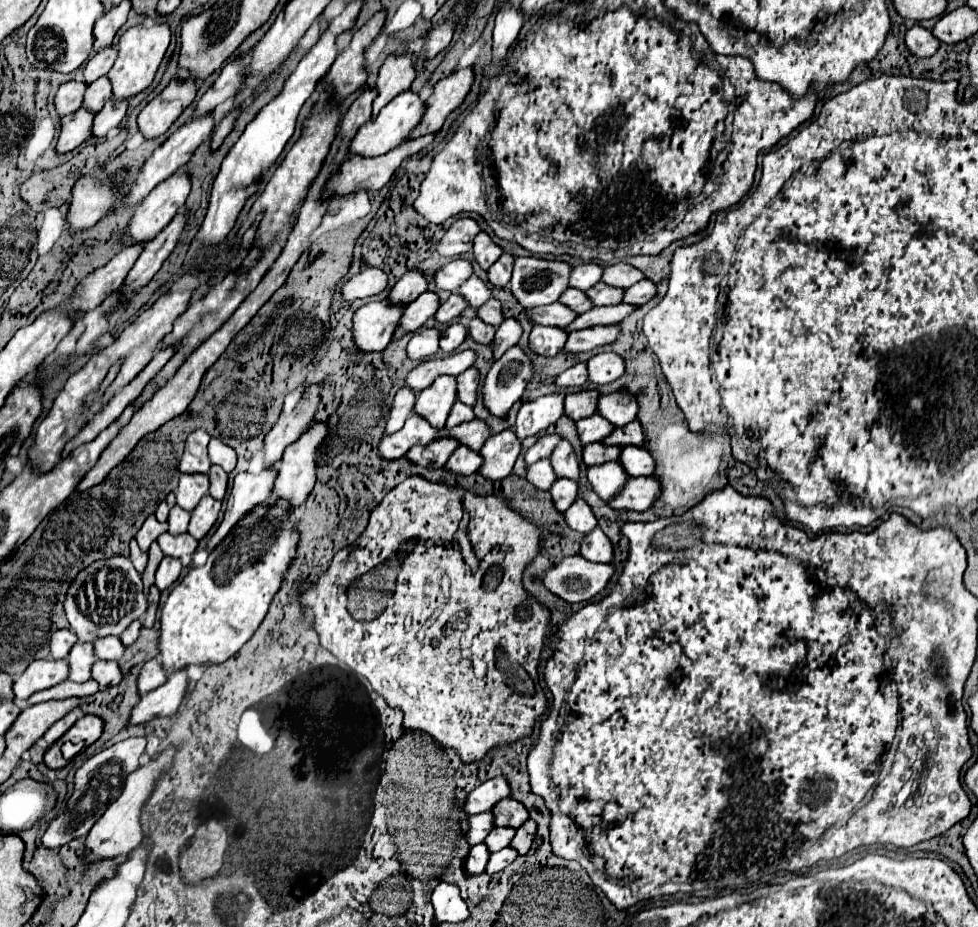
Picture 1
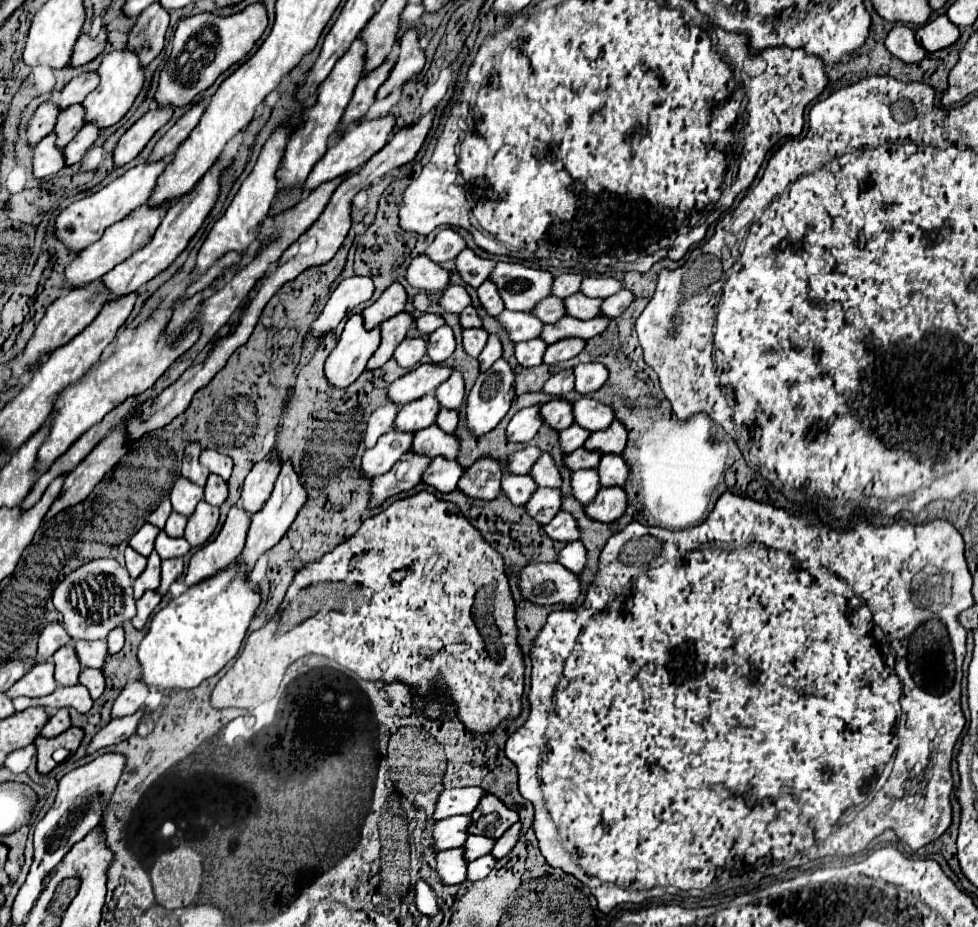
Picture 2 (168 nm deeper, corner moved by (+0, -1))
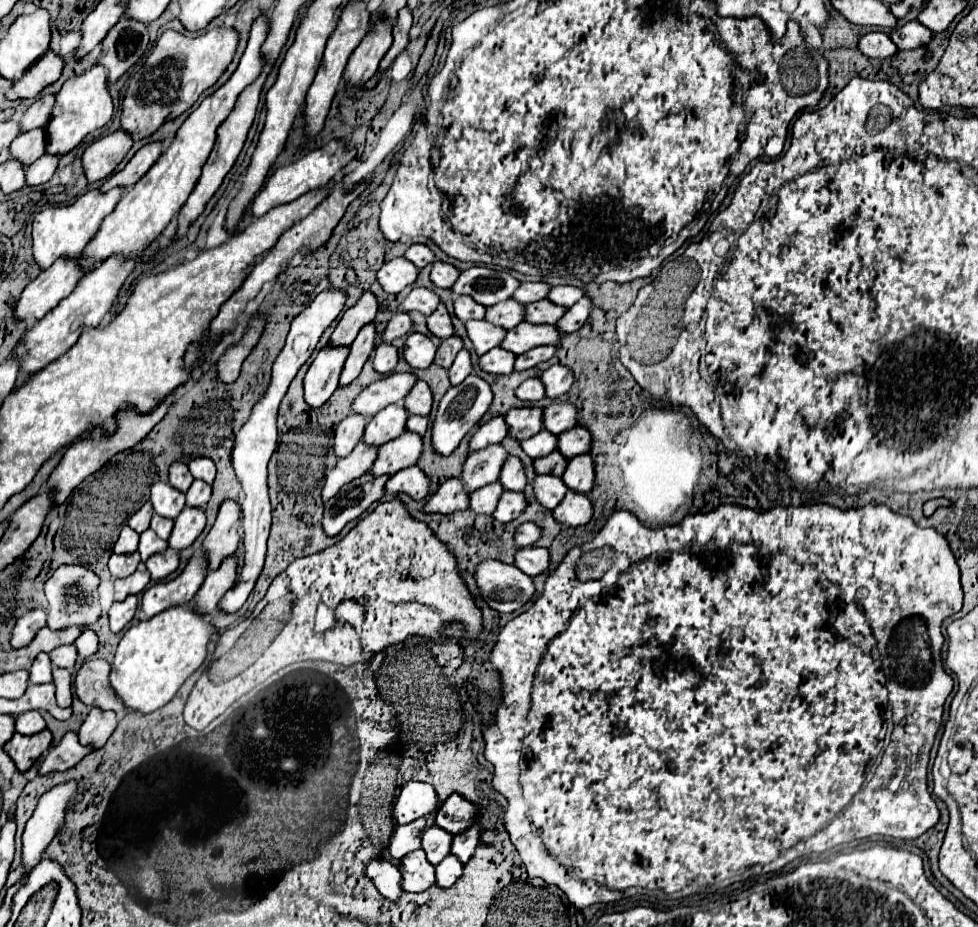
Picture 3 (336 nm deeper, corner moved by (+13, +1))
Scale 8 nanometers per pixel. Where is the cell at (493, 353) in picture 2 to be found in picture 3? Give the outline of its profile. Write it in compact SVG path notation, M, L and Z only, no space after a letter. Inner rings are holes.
M462 349L452 367L450 367L450 383L452 385L460 385L468 375L472 373L472 359L470 359L470 351L468 349Z

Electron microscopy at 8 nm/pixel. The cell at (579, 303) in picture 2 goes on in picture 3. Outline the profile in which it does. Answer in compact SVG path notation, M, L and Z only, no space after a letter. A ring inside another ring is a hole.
M542 299L542 301L536 301L536 303L528 305L528 317L526 317L526 321L556 325L564 313L566 313L564 305L552 305L552 301Z

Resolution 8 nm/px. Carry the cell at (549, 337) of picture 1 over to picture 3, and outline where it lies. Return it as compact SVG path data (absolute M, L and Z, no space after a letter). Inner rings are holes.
M502 347L490 349L488 353L484 353L480 357L482 369L488 371L488 373L496 373L496 375L512 373L514 371L514 361L516 361L516 355L508 349L502 349Z

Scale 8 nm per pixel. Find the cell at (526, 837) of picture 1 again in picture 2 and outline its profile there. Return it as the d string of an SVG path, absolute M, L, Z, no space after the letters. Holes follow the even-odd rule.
M515 823L515 825L509 827L509 829L499 837L499 839L495 839L495 845L493 845L493 851L491 851L495 859L505 857L505 855L513 849L513 845L517 843L519 831L521 831L521 823Z

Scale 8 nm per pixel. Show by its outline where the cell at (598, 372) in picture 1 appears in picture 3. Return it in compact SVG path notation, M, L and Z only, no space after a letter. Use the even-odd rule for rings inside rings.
M552 365L550 369L546 369L540 379L544 381L546 387L546 397L550 399L558 399L562 395L566 395L574 383L574 373L570 367L566 365Z

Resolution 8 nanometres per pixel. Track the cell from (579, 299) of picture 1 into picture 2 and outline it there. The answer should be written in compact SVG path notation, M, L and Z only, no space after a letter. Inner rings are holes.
M549 295L549 299L541 299L541 303L537 303L537 307L533 307L531 313L537 315L541 323L555 323L565 315L565 307L559 297Z

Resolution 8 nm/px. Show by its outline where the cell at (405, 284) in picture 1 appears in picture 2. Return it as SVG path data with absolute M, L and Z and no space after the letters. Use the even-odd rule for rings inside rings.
M393 283L391 287L387 287L383 291L383 295L367 309L361 311L361 317L363 317L363 325L365 329L371 329L371 327L377 327L379 323L383 323L385 319L401 313L405 309L405 303L407 303L407 293L405 289L399 285L399 283Z

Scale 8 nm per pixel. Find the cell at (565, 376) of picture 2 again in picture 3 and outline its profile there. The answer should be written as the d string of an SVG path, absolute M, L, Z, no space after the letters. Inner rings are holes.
M532 377L526 379L518 389L516 389L516 397L522 401L540 401L546 397L544 393L544 383L540 381L540 377Z

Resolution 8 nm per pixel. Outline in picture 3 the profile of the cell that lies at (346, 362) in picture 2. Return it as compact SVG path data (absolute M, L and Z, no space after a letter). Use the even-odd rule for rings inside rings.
M328 343L320 349L304 377L304 397L310 407L324 405L338 387L344 361L348 357L348 347L338 347Z

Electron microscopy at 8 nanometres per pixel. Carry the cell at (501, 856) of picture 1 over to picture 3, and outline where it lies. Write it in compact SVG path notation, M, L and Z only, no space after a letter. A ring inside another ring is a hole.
M448 855L440 865L436 865L436 885L438 887L450 887L454 885L464 871L464 863L460 863L458 857Z

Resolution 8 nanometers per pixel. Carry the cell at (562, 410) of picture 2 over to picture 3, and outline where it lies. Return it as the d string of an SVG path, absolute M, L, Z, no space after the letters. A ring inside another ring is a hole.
M522 407L522 409L510 409L506 413L506 421L510 427L512 437L524 441L544 427L544 411L540 407Z

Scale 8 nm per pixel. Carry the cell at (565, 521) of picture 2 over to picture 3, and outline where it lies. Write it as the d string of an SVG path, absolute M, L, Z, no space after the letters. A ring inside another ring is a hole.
M522 523L516 529L516 545L520 547L530 547L542 537L542 529L536 523Z

